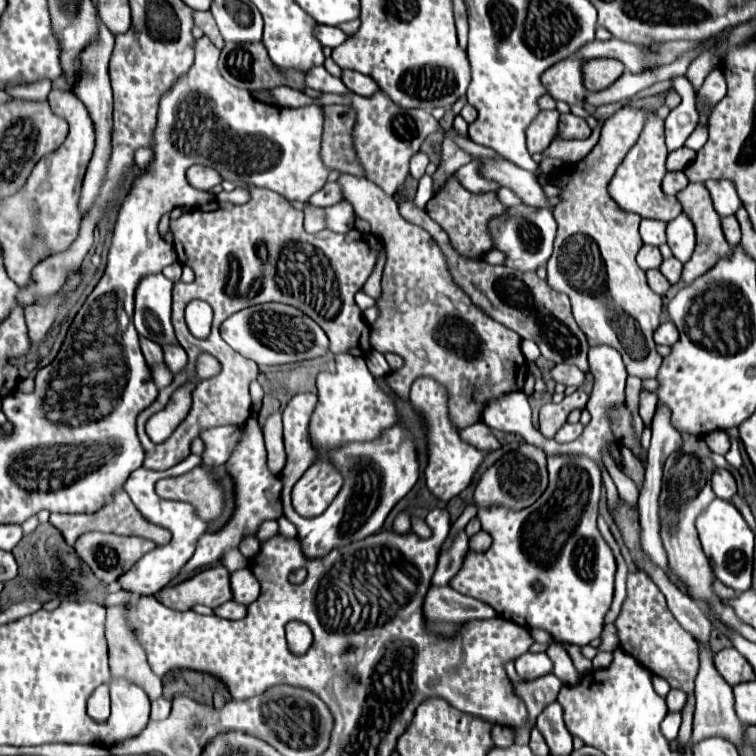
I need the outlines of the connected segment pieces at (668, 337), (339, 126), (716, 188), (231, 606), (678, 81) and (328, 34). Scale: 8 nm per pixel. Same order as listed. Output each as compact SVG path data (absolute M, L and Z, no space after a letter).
M666 321L662 323L656 331L654 331L654 341L658 345L674 345L678 341L678 331L674 327L672 321Z
M326 105L326 125L322 133L322 163L332 171L350 175L362 175L358 161L354 161L354 147L350 141L350 129L354 127L354 111L344 105Z
M720 179L720 181L706 181L704 183L710 197L712 197L712 203L714 203L714 211L720 215L720 217L726 217L726 215L734 215L738 211L738 205L742 205L734 185L726 179Z
M228 601L214 609L214 615L222 619L242 619L246 615L246 605L238 605L236 601Z
M684 75L674 77L674 89L682 97L682 101L666 117L666 147L668 147L668 151L682 147L684 141L688 139L688 135L698 125L696 89L692 87L692 83Z
M316 25L316 27L314 27L314 37L316 37L322 45L334 47L334 45L342 45L342 41L344 41L348 35L342 33L340 29L336 29L336 27L330 27L330 25Z

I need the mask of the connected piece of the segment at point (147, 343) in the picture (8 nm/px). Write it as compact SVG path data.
M140 337L140 347L142 347L142 353L144 353L148 365L154 365L154 363L162 361L162 347L158 347L158 343L154 343L146 337Z

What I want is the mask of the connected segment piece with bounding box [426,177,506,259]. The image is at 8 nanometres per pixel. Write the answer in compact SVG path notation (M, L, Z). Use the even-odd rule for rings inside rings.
M448 177L448 181L444 183L444 187L428 201L426 205L426 213L448 233L450 243L454 245L454 249L470 259L480 259L486 251L492 249L492 241L490 241L490 233L486 229L490 217L494 215L502 215L504 213L504 205L496 199L496 193L466 193L466 189L462 189L462 185L458 185L458 181L454 181L454 177Z

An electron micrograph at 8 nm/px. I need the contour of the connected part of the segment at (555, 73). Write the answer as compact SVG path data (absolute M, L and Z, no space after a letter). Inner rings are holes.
M574 57L558 61L558 65L546 69L540 81L556 101L576 105L584 99L586 89L582 85L582 61Z

